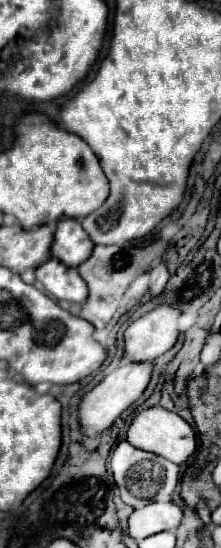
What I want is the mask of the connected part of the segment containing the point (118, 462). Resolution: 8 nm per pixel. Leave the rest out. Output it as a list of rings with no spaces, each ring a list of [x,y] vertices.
[[[120,441],[116,445],[116,449],[112,451],[110,469],[112,469],[114,481],[120,489],[120,499],[130,507],[136,507],[136,503],[168,501],[172,497],[176,485],[178,485],[178,479],[180,479],[180,467],[178,465],[174,465],[172,461],[168,461],[156,453],[136,449],[128,441]]]

